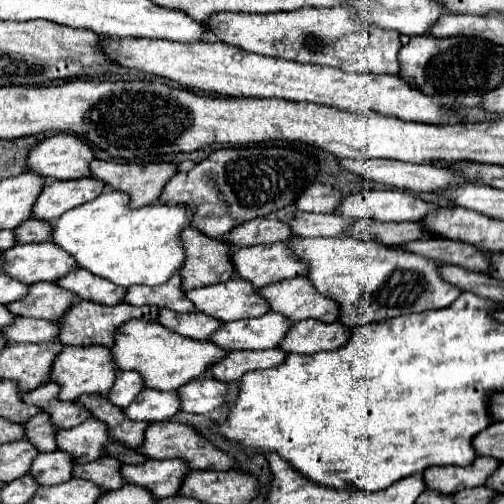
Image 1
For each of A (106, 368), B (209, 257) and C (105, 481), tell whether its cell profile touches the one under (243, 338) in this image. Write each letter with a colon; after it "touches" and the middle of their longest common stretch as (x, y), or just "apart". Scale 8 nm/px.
A: apart
B: apart
C: apart

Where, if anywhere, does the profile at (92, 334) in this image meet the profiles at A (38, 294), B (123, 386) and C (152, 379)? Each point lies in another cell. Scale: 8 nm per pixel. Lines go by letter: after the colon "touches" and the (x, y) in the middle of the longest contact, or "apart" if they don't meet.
A: touches (69, 309)
B: apart
C: touches (129, 321)

